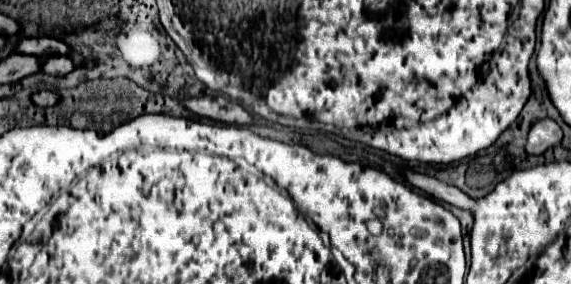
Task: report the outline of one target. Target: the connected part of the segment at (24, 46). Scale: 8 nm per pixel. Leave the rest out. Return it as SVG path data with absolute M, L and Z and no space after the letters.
M35 37L35 39L23 39L17 45L17 51L25 55L35 55L39 59L47 59L55 55L69 55L69 45L53 37Z

